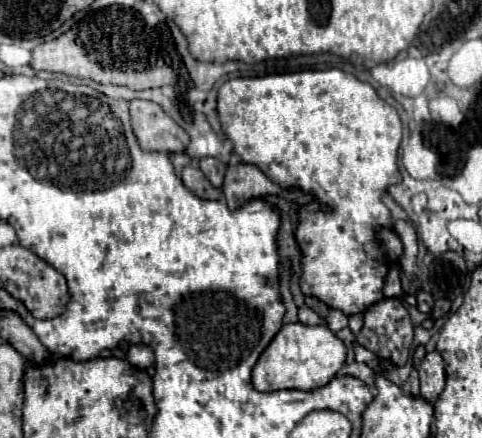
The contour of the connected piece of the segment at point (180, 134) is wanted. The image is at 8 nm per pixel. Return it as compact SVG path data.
M130 101L130 117L134 135L144 151L184 151L190 141L186 131L154 101Z

